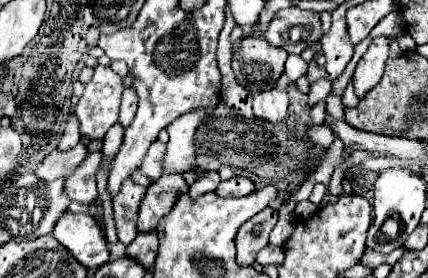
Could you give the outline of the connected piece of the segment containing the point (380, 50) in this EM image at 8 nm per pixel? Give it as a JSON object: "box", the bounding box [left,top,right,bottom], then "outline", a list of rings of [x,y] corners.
{"box":[353,38,389,98],"outline":[[[373,38],[367,52],[357,62],[357,68],[353,74],[353,88],[355,88],[357,98],[365,98],[365,94],[375,84],[379,84],[387,54],[389,54],[389,38]]]}

